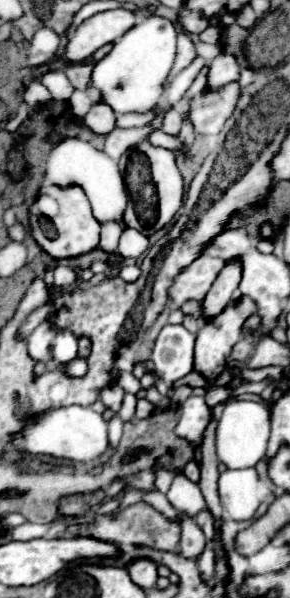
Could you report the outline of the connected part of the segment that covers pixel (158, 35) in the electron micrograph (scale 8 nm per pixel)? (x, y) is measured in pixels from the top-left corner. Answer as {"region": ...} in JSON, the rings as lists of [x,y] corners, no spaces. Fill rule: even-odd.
{"region":[[[151,16],[137,22],[129,32],[113,42],[113,48],[107,56],[95,62],[89,86],[95,102],[111,106],[115,114],[143,114],[155,110],[175,62],[175,42],[177,32],[169,20]]]}

